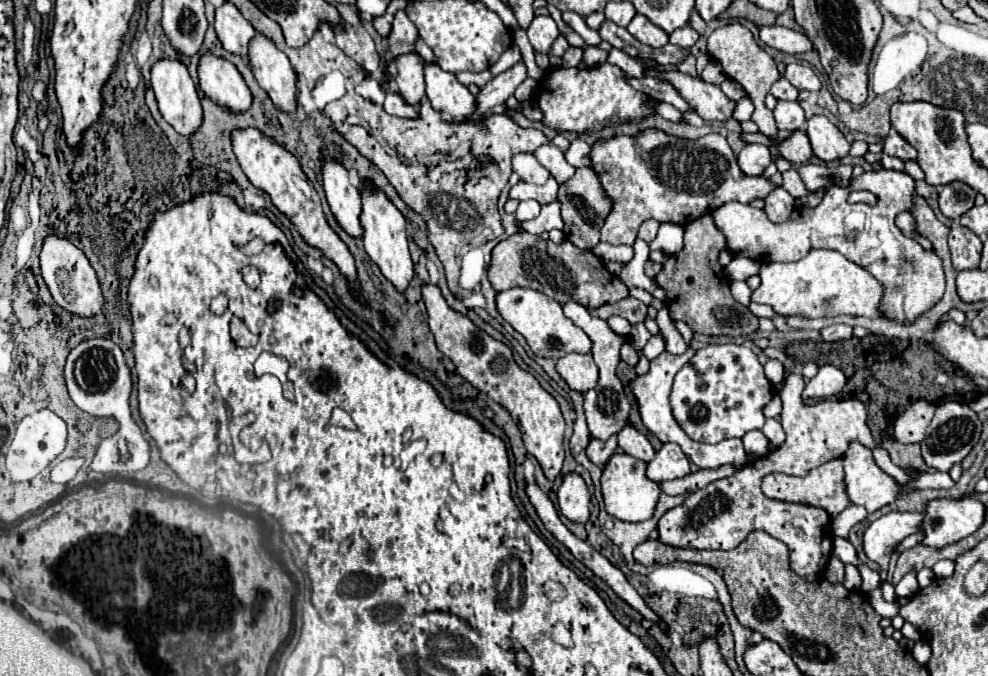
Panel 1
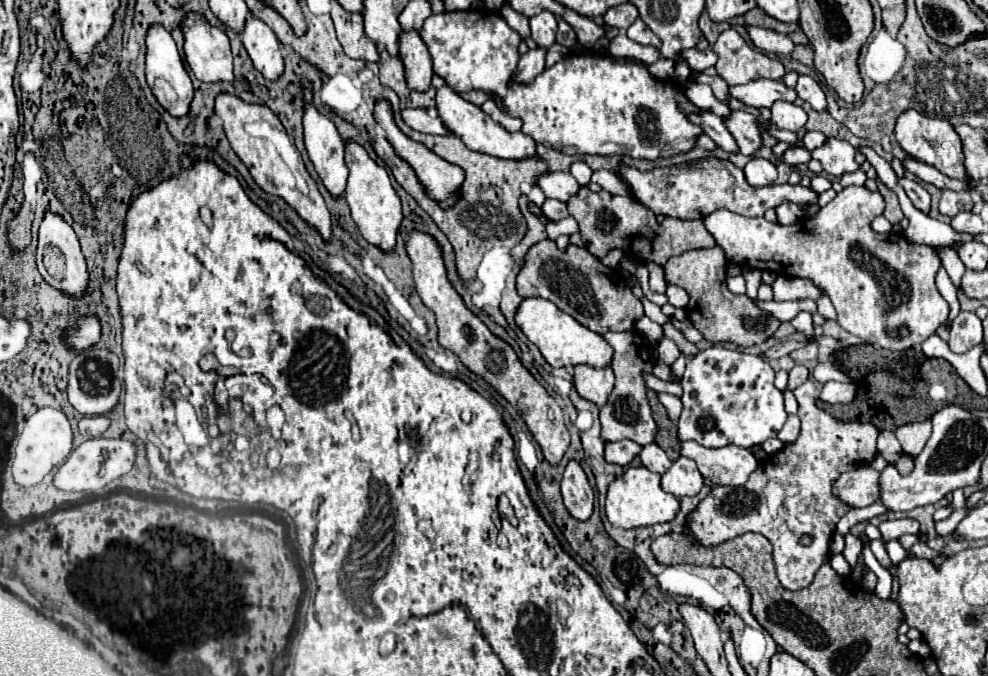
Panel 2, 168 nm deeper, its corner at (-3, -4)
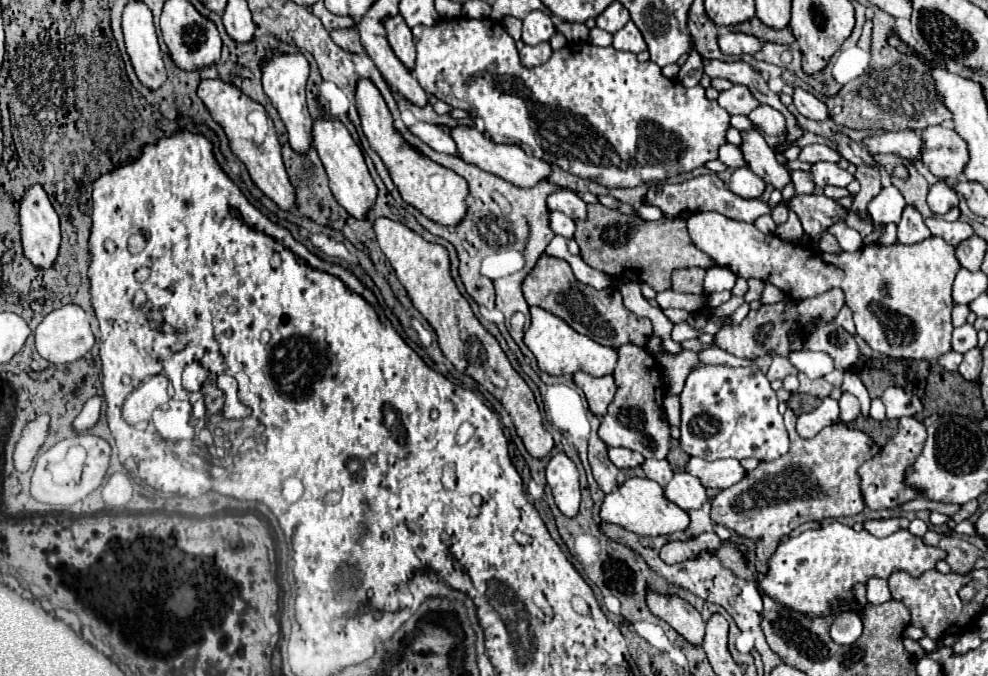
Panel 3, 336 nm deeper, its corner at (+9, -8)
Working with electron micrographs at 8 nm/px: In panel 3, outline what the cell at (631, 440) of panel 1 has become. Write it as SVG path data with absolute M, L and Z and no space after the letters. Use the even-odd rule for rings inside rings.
M650 458L650 460L646 460L646 462L642 464L642 468L644 468L646 476L648 476L650 480L658 482L660 486L666 486L666 484L670 482L670 478L674 476L668 460L654 460L654 458Z

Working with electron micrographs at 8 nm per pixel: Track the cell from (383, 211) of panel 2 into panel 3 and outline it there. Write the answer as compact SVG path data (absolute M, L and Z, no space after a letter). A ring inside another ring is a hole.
M316 118L312 122L312 146L316 148L328 178L330 178L330 190L334 194L334 198L338 200L338 204L342 208L346 208L346 212L358 220L366 218L368 210L372 208L374 200L376 200L376 184L366 168L364 156L358 148L358 144L354 142L352 134L348 132L348 128L340 122L340 120L322 120Z

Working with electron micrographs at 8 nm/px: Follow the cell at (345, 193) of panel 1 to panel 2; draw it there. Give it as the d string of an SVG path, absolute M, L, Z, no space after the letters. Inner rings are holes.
M304 90L304 98L308 102L306 110L304 110L304 142L306 142L306 150L308 156L320 176L320 180L324 182L324 186L328 188L330 194L334 194L334 198L344 198L344 190L346 190L346 178L348 178L348 170L346 170L346 162L344 162L344 140L340 138L334 122L326 116L322 116L314 106L310 106L310 98L312 92Z

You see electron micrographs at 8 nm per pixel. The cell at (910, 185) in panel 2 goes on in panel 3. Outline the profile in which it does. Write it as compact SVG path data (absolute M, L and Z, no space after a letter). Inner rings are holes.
M906 206L902 220L898 222L898 242L900 244L916 244L930 238L930 230L924 224L924 218L914 206Z

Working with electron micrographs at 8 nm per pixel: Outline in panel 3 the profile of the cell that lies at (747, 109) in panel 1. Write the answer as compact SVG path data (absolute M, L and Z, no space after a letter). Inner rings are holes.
M818 162L812 166L812 174L814 174L814 184L824 188L824 186L842 186L846 188L854 176L842 168L838 168L836 164L832 162Z

